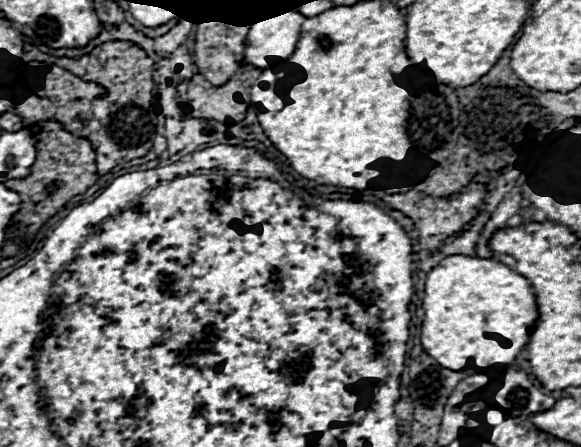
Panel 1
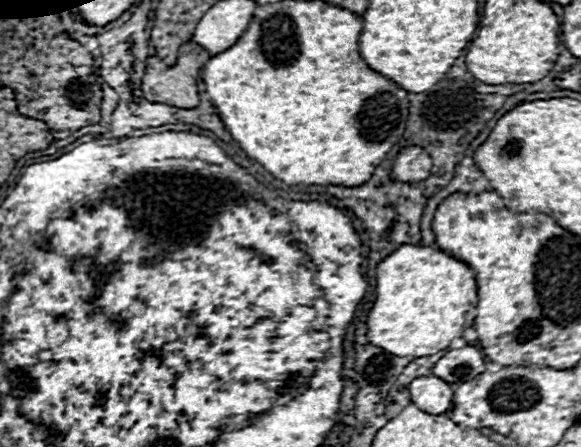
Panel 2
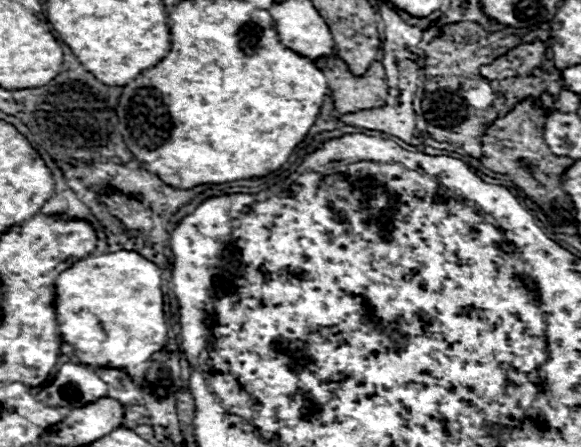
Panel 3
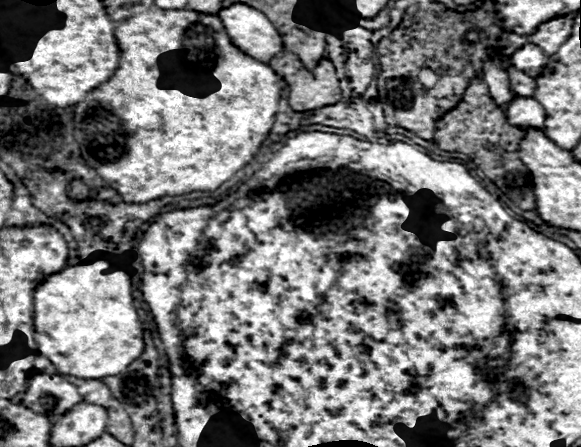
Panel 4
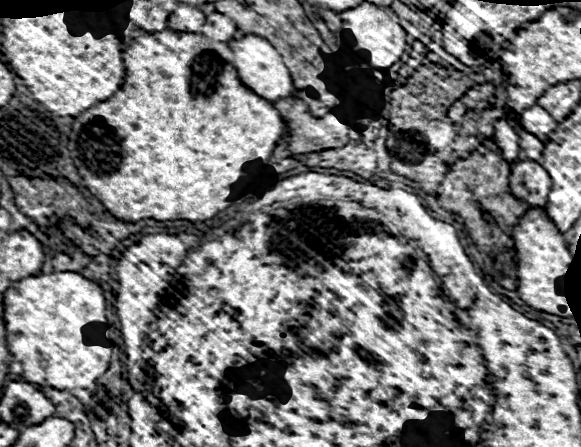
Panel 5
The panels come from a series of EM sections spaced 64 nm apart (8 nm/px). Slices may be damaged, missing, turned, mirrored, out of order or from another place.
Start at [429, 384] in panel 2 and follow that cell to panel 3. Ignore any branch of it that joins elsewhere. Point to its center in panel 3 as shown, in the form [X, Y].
[83, 427]

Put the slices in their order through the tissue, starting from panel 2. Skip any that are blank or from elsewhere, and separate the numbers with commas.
2, 4, 5, 3, 1

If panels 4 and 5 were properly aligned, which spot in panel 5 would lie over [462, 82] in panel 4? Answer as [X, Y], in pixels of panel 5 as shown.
[473, 140]

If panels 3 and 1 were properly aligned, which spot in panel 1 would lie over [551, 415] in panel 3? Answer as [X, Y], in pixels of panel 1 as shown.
[36, 434]

